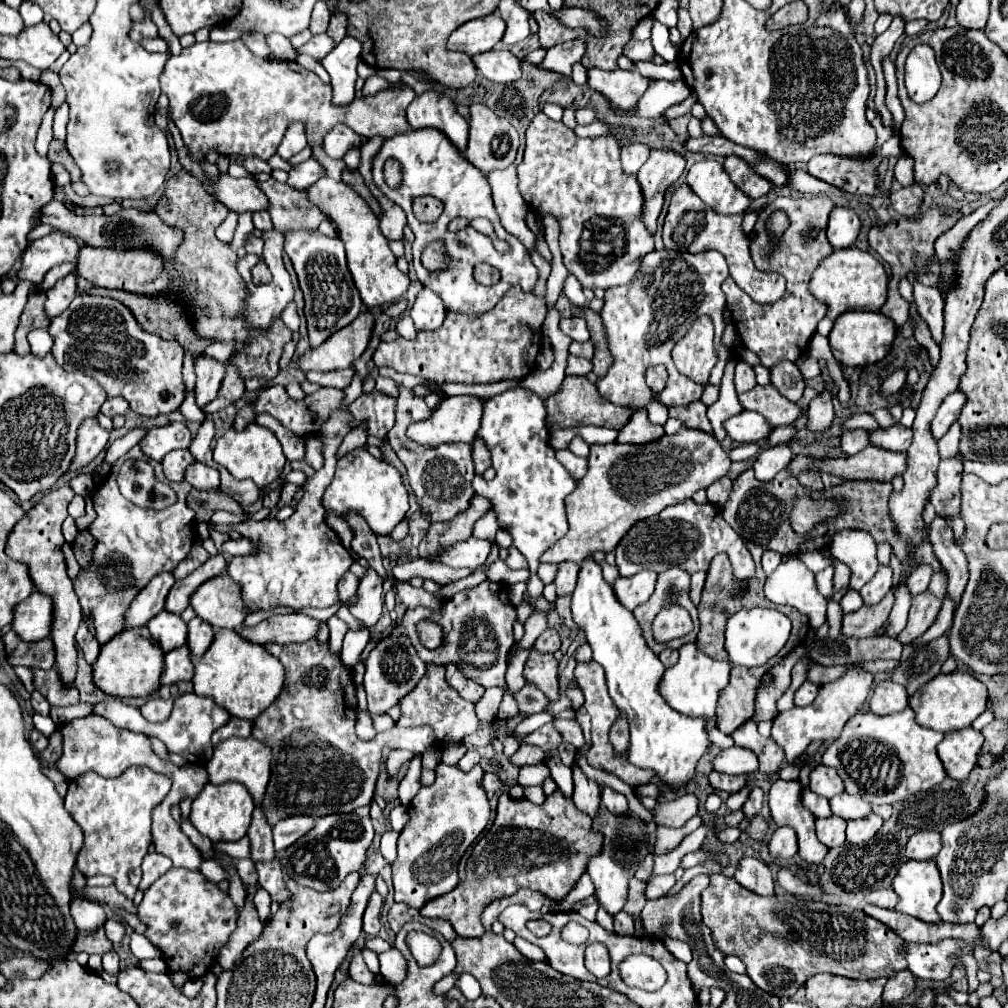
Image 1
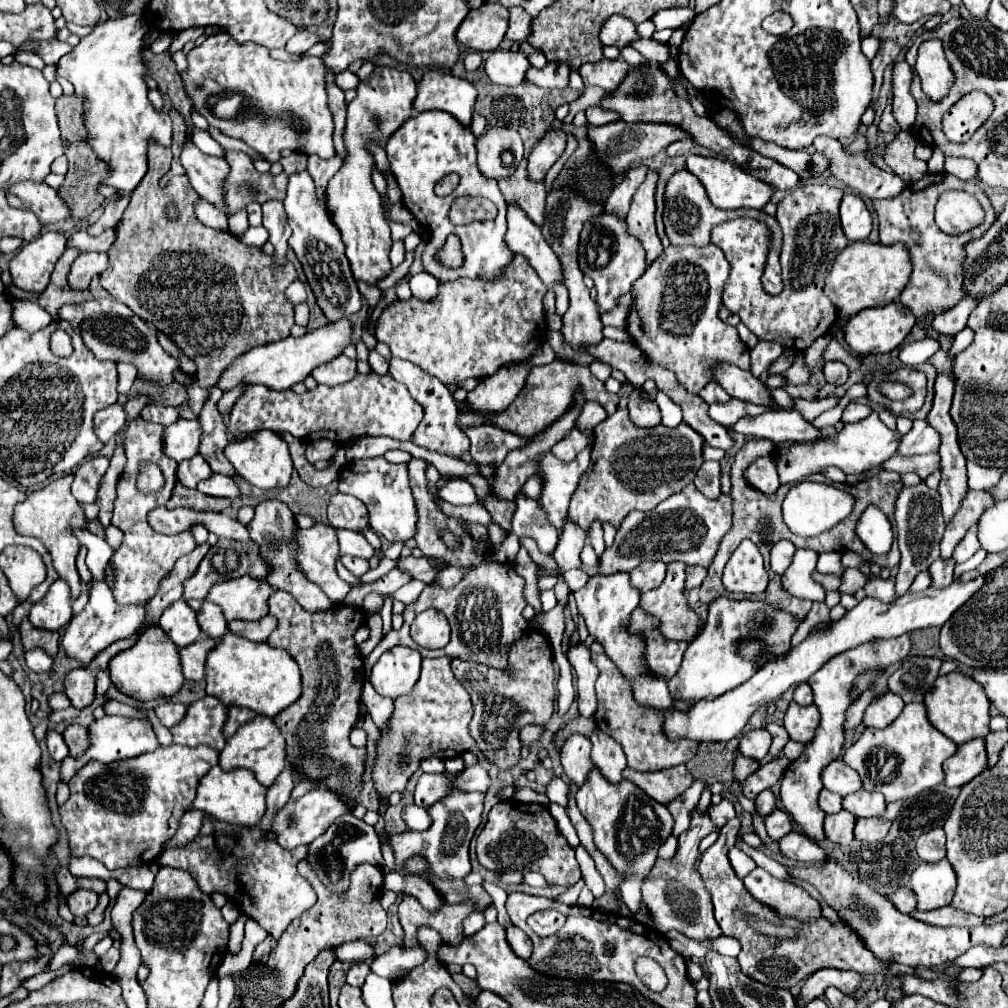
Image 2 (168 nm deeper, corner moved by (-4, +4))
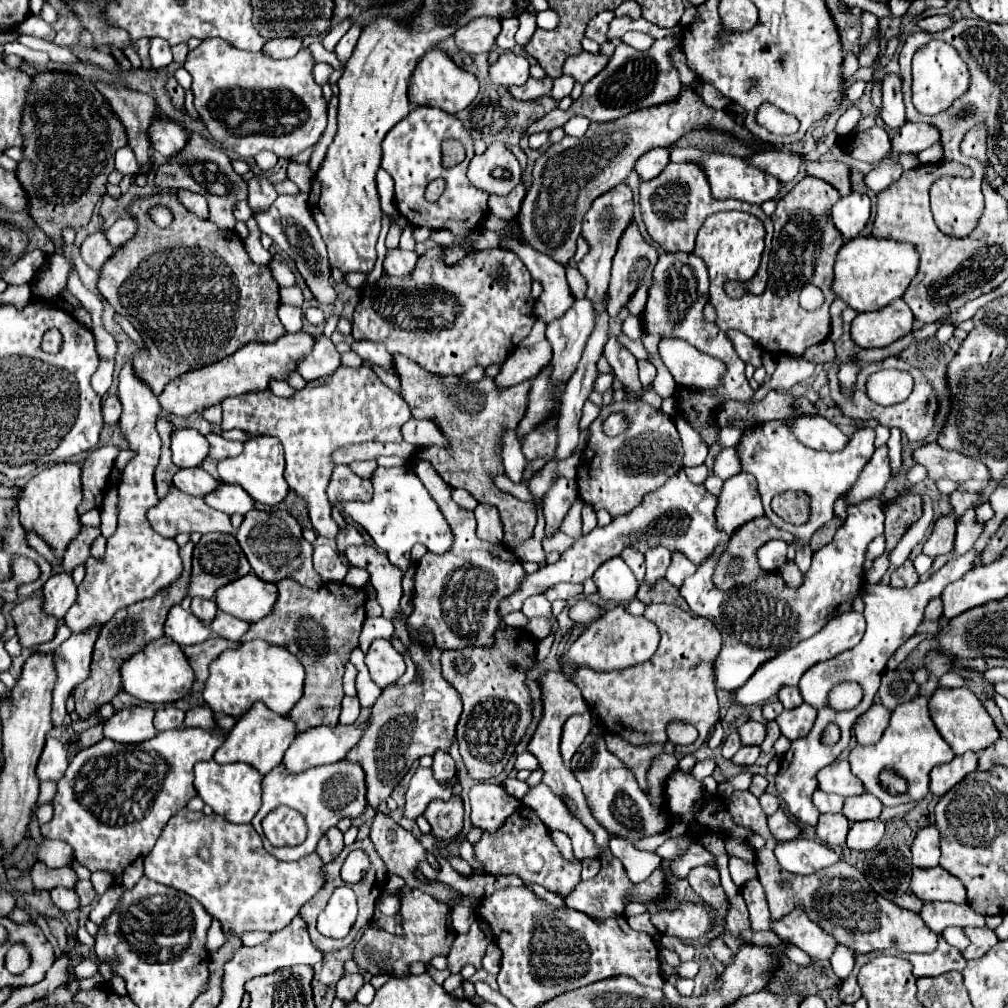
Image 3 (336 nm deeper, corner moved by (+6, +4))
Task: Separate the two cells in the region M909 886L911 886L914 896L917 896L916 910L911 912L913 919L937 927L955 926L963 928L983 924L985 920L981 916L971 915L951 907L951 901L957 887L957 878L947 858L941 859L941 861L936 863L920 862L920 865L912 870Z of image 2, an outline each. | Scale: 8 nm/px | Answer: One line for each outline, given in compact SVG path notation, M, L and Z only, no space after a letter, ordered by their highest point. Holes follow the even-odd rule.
M947 858L941 859L941 861L936 863L920 862L920 865L912 870L909 886L911 886L914 896L917 896L916 910L932 911L945 907L945 905L951 905L957 887L956 873Z
M945 905L932 911L912 911L913 919L937 927L963 927L968 928L978 924L983 924L985 920L981 916L971 915L965 911L958 911Z

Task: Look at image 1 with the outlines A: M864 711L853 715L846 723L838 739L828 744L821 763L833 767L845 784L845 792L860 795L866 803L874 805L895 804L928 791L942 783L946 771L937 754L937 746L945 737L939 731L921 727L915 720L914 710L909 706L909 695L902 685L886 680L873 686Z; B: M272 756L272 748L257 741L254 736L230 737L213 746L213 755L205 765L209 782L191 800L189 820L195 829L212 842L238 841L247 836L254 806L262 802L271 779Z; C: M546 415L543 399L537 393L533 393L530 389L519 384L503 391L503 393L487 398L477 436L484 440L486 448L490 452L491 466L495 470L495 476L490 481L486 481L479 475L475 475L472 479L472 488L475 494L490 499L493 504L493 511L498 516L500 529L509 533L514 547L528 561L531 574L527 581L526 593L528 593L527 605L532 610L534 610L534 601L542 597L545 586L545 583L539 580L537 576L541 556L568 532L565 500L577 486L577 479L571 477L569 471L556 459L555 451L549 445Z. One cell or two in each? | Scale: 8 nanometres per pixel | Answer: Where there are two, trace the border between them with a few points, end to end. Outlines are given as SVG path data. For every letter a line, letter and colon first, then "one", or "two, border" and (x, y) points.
A: two, border (908, 706), (901, 711), (883, 715), (871, 713), (866, 709)
B: two, border (209, 782), (220, 783), (228, 780), (237, 780), (249, 790), (255, 803)
C: one

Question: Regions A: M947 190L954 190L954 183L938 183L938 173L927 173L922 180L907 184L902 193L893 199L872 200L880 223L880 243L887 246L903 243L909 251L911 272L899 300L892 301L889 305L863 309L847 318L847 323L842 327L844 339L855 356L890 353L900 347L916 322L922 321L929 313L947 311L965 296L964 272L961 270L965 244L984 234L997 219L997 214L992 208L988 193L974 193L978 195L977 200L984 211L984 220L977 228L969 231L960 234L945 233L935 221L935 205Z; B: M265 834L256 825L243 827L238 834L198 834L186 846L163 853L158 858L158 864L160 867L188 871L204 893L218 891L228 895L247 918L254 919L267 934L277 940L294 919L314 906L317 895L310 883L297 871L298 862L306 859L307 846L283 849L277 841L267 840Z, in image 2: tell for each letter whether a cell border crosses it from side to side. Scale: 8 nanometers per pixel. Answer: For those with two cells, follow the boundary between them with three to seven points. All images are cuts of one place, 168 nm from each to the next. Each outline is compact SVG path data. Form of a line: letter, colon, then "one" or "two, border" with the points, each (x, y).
A: two, border (898, 301), (908, 309), (918, 320)
B: one

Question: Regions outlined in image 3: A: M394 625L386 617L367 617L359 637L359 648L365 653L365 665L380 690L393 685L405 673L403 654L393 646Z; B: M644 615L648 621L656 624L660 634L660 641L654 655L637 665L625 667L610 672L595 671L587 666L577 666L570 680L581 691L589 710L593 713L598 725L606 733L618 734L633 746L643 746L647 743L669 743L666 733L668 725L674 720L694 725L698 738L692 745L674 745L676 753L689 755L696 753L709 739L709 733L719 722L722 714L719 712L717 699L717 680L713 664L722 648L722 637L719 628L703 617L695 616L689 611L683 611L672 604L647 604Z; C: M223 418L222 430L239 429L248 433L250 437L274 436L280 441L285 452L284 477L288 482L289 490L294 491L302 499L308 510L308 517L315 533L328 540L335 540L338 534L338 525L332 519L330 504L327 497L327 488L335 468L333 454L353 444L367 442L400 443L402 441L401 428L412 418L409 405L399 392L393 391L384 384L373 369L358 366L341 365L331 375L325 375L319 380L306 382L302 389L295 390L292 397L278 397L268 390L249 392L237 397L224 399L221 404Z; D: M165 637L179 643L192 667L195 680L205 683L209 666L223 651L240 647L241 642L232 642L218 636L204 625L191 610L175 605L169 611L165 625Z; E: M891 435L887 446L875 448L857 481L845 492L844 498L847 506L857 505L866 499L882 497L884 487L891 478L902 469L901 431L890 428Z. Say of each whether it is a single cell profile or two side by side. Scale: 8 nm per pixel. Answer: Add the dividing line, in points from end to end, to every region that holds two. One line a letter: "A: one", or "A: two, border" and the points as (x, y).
A: two, border (390, 638), (377, 637), (369, 645), (365, 655)
B: one
C: one
D: two, border (213, 636), (202, 642), (186, 645), (183, 648)
E: two, border (887, 445), (888, 464), (891, 474)

